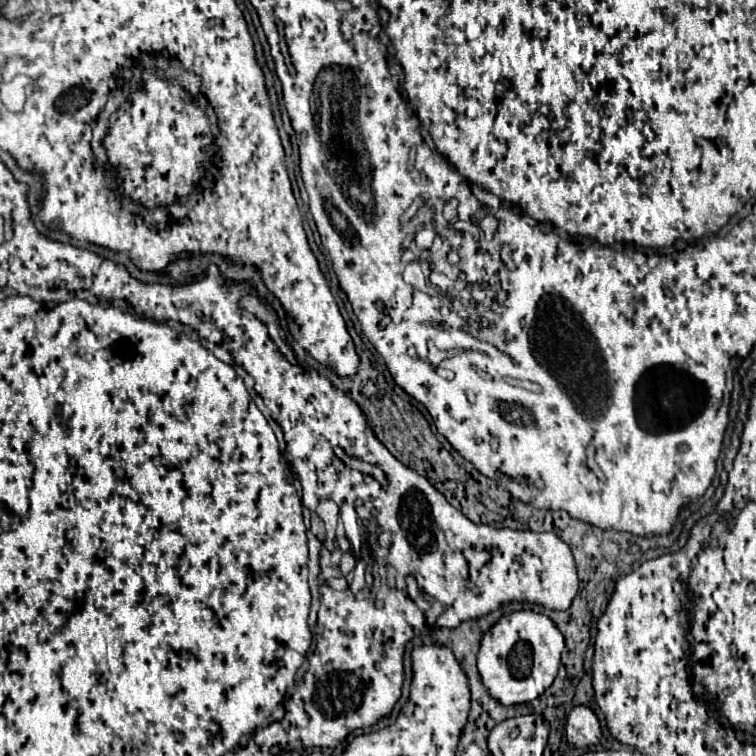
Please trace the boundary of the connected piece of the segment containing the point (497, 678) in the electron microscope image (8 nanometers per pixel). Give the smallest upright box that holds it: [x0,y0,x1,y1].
[478,609,564,705]

